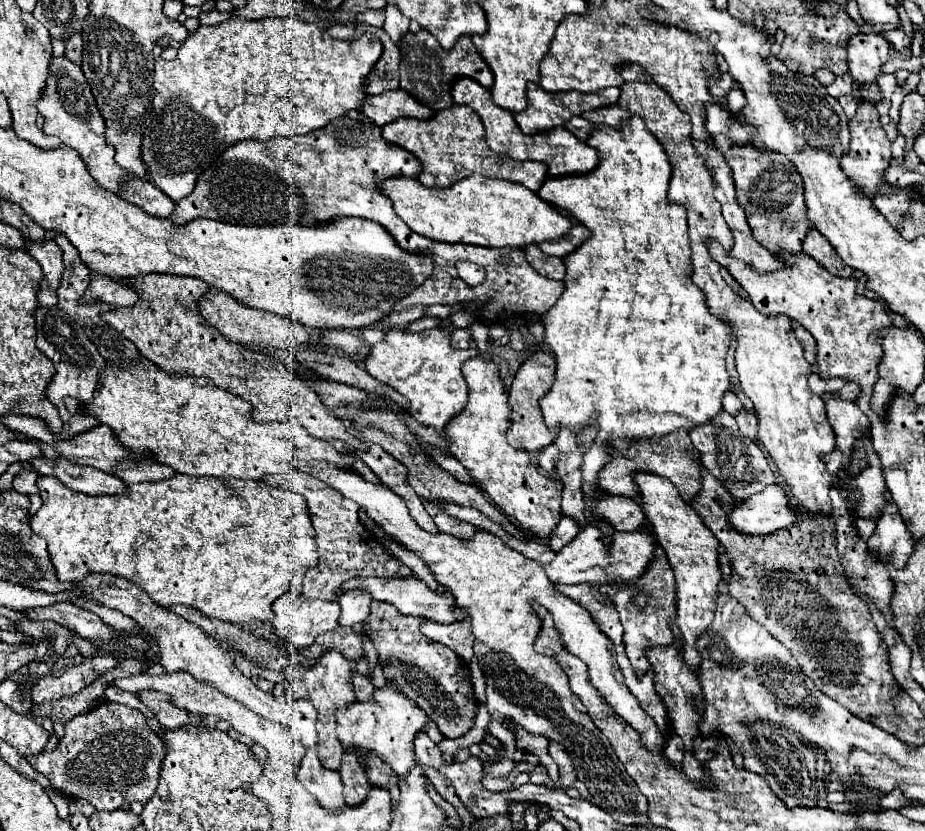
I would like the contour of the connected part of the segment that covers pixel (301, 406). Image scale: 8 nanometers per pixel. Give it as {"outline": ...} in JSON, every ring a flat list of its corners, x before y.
{"outline":[[147,274,141,278,131,278,127,284,139,290,143,302,131,308,115,308,103,314,103,320,119,330,127,340,131,340,137,350,157,368,175,376,209,378,215,386,247,400,253,406,251,418,255,422,285,422,295,418,313,438,325,442,349,442,349,430,345,422,341,418,331,418,331,414,319,406,319,396,309,386,305,386,303,380,295,378,291,370,267,354,259,354,225,340,219,330,207,324,207,320,199,314,199,300,209,294,207,282,185,276]]}

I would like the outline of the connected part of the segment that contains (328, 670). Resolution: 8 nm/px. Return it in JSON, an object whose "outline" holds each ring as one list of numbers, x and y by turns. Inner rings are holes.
{"outline":[[329,650,323,654,317,666,305,668,303,664,293,664,283,670,283,684,285,684,285,698,287,700,311,700,317,708,339,708,351,706,355,702,353,686,351,686,351,664,341,656,339,650]]}

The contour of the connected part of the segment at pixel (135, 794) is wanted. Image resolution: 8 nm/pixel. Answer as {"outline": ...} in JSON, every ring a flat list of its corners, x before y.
{"outline":[[107,700,87,714,73,718,53,752,33,754,27,762,45,774,51,786,65,796,83,798,97,810,115,810,133,802,145,804,151,800,159,784,163,754,163,742,149,728,143,712]]}

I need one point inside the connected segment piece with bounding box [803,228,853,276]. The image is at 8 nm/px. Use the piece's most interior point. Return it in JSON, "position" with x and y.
{"position":[816,246]}

